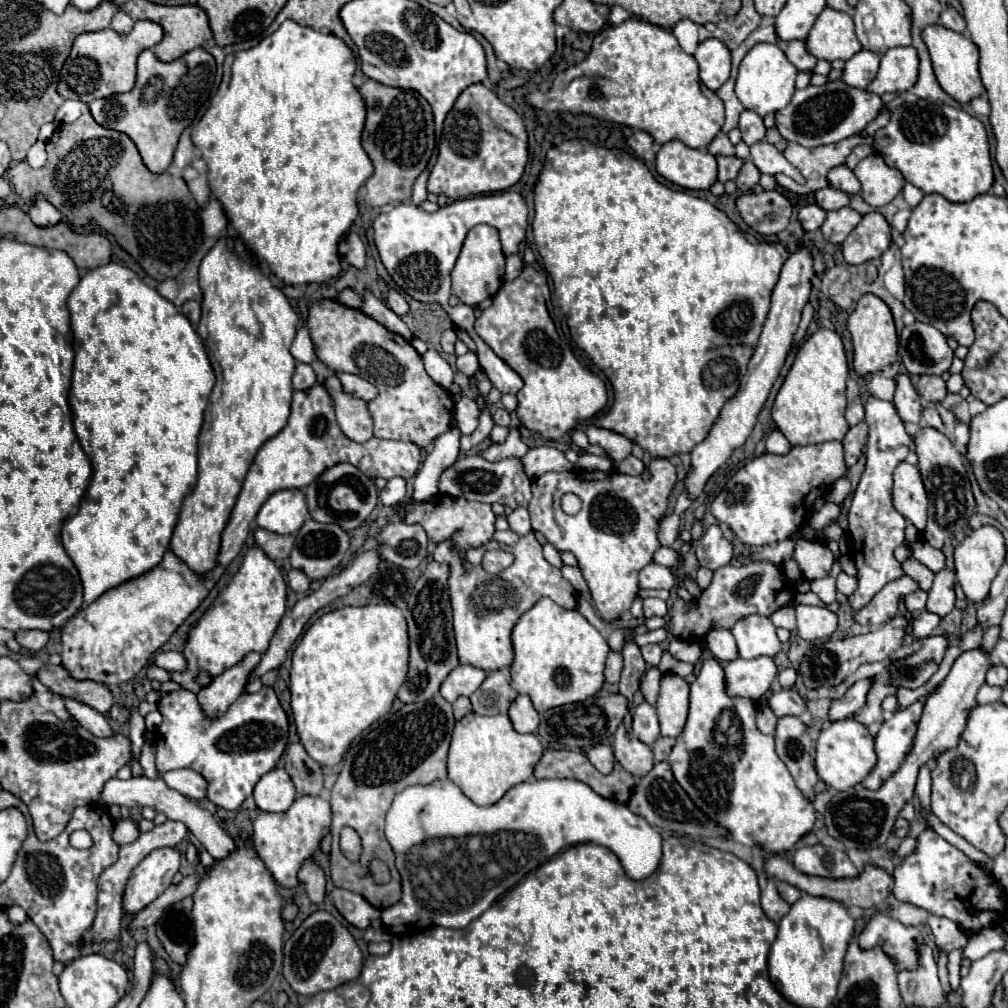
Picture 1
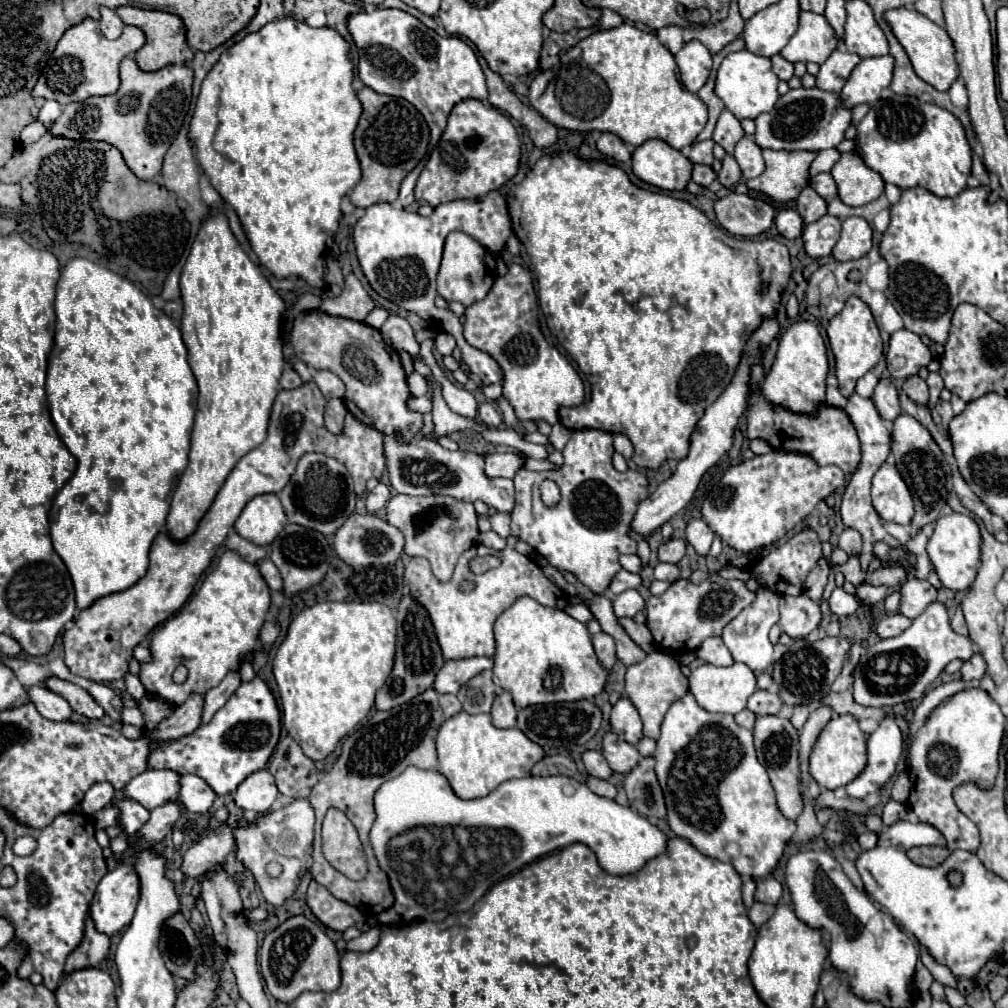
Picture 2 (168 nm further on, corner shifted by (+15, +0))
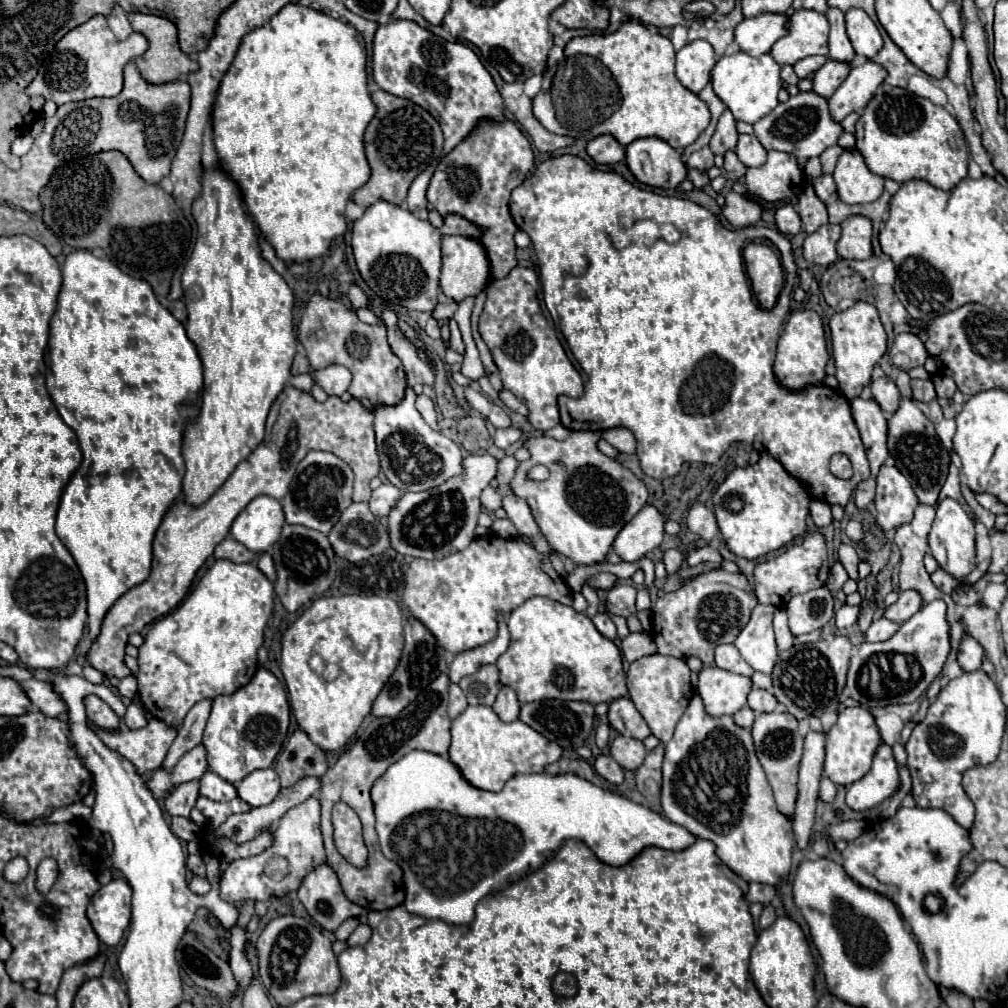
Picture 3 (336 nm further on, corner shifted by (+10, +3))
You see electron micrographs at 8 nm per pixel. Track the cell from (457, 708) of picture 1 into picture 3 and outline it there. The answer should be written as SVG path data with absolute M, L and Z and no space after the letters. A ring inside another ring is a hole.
M451 684L449 686L449 708L447 708L449 716L457 718L465 708L467 708L467 698L465 698L463 690L457 684Z

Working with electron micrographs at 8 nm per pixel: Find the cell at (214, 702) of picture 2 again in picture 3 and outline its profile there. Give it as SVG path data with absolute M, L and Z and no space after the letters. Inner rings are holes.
M205 698L205 702L197 702L197 706L193 706L193 710L189 710L189 714L185 716L185 722L179 728L179 734L173 742L173 746L167 752L167 758L163 762L163 768L171 768L177 764L177 760L191 750L193 746L201 744L203 738L203 730L207 726L209 714L211 714L211 698Z

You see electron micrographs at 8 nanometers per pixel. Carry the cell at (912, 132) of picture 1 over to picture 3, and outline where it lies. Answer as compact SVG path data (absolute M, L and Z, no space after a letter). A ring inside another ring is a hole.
M879 88L865 106L855 136L857 150L869 170L899 184L919 178L949 192L967 176L969 152L959 122L945 108L903 88L891 88L889 92Z

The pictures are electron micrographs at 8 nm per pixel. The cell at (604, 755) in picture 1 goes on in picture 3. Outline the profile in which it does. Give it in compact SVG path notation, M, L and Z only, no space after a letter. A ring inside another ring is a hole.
M599 754L599 756L595 758L595 770L597 770L605 780L609 780L611 784L621 784L621 782L623 782L623 768L621 768L611 756Z

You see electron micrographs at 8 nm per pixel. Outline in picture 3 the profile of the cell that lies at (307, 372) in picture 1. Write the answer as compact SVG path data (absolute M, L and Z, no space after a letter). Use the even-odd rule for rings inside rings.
M299 374L299 376L291 376L289 384L291 384L291 386L295 386L295 388L299 388L299 390L311 392L311 386L313 386L313 378L311 378L311 374Z

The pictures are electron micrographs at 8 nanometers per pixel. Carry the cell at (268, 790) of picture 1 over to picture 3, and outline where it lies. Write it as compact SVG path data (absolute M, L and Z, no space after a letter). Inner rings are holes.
M273 768L255 770L237 784L237 794L249 806L265 806L275 800L281 790L279 774Z

